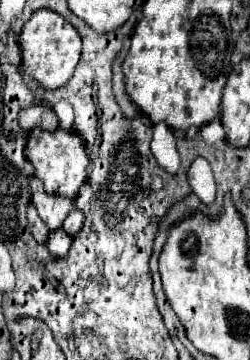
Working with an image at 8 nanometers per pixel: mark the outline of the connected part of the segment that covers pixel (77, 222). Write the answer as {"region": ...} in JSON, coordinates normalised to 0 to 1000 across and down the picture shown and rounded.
{"region":[[[292,578],[284,594],[276,594],[276,600],[260,606],[260,617],[252,617],[252,639],[260,639],[276,656],[300,656],[324,633],[332,633],[332,589],[308,583],[308,578]]]}

